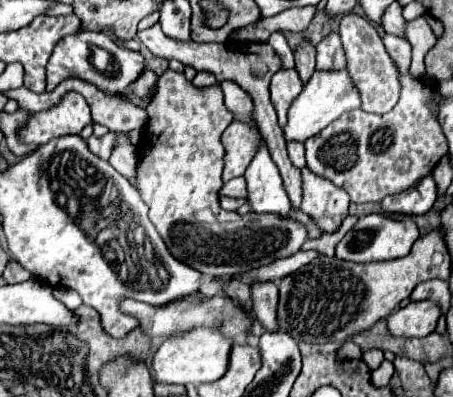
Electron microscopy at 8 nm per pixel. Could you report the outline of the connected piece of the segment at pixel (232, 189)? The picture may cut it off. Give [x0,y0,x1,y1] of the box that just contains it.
[221,178,247,198]

